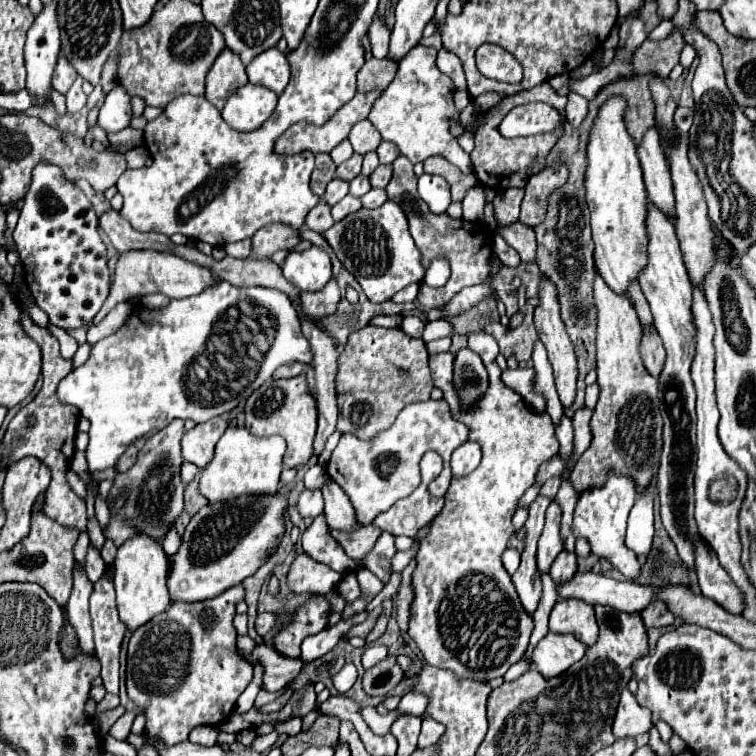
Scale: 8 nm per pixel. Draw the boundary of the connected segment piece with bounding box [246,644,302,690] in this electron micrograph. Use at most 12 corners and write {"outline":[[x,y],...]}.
{"outline":[[272,646],[254,648],[248,662],[266,668],[264,688],[280,690],[302,670],[300,658],[276,652]]}

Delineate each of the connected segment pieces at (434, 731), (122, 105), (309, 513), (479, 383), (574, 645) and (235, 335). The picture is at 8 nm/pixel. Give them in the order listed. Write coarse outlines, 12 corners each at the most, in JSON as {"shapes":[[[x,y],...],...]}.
{"shapes":[[[434,718],[422,720],[420,748],[434,744],[444,726]],[[114,86],[98,114],[98,126],[120,132],[130,124],[130,96]],[[304,490],[298,512],[316,518],[324,512],[320,490]],[[468,346],[454,358],[454,390],[472,408],[488,390],[488,372]],[[548,632],[532,662],[544,678],[576,664],[586,646],[572,634]],[[290,298],[136,306],[58,384],[88,470],[310,362]]]}

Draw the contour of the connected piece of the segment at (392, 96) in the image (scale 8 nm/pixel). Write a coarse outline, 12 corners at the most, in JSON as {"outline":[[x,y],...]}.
{"outline":[[414,46],[368,120],[410,162],[472,174],[448,130],[454,84]]}

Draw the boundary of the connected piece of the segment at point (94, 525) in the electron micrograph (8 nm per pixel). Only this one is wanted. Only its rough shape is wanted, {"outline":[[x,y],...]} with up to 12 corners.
{"outline":[[95,517],[88,519],[91,544],[102,550],[105,536]]}

